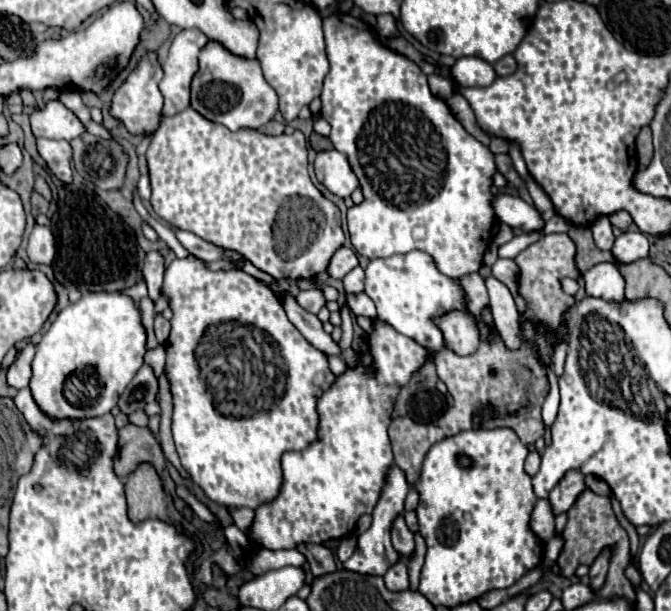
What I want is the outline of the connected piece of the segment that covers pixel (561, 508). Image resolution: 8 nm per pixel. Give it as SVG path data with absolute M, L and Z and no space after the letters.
M570 470L560 482L558 486L550 492L548 496L548 502L552 506L552 512L558 516L562 512L568 512L572 502L576 500L576 494L580 494L580 490L584 490L586 484L584 484L584 476L576 470Z

